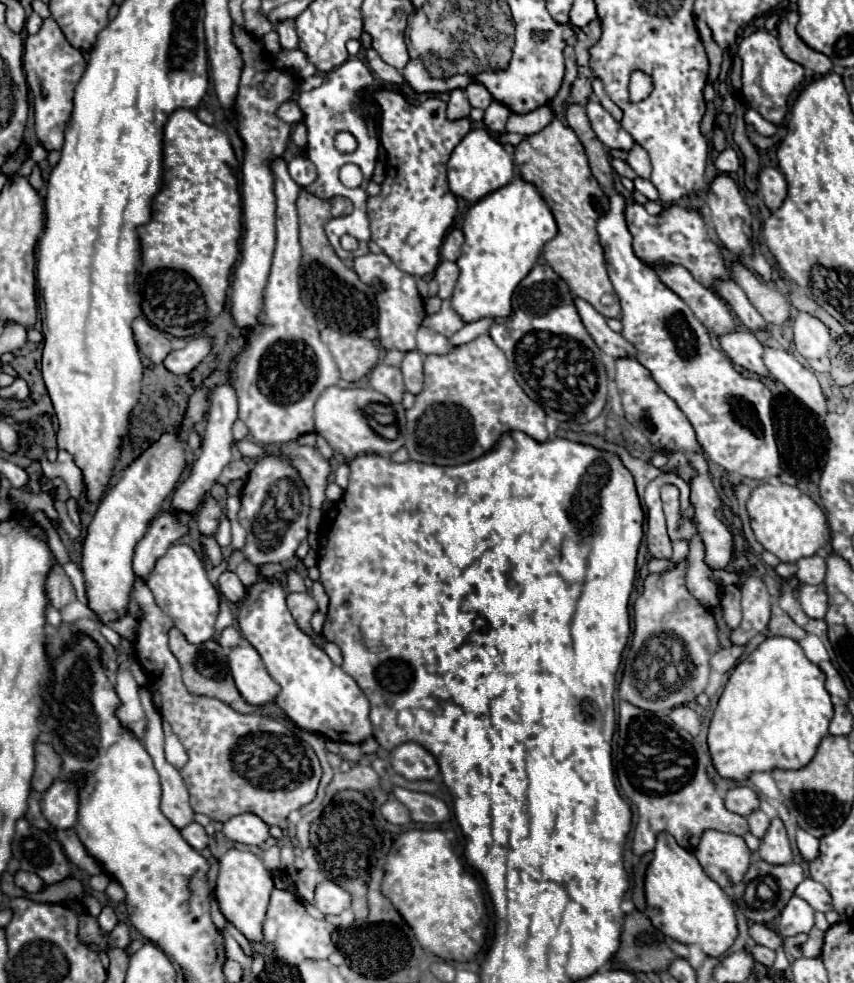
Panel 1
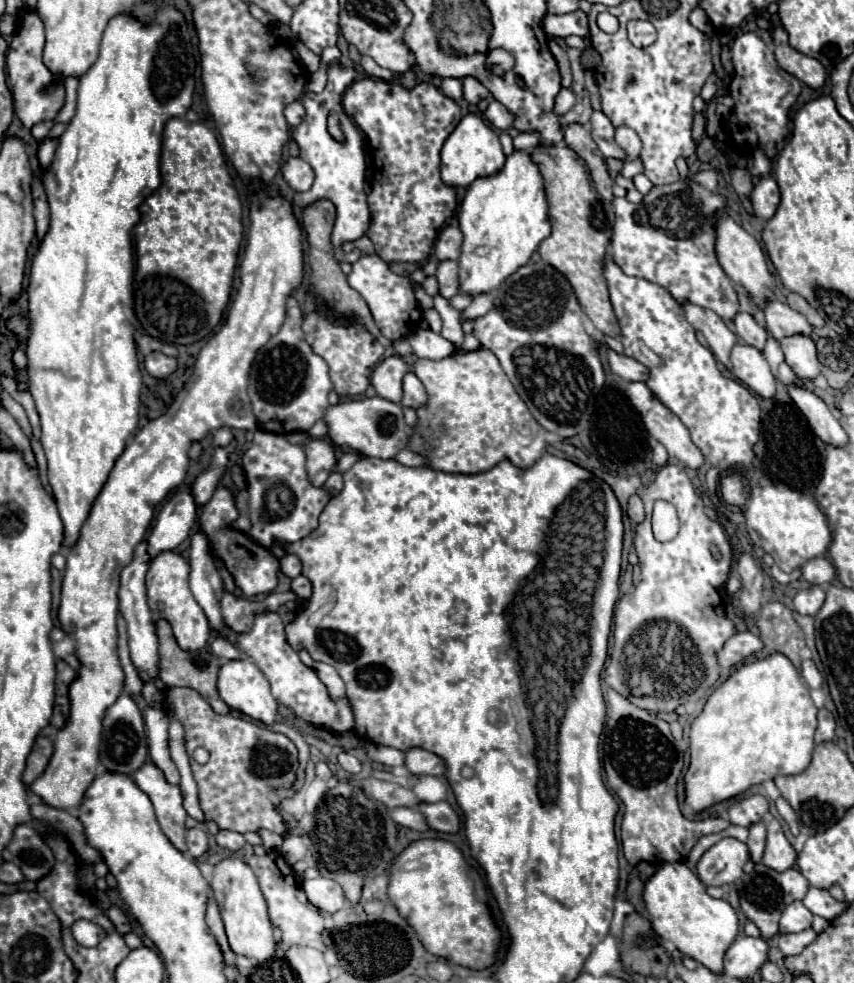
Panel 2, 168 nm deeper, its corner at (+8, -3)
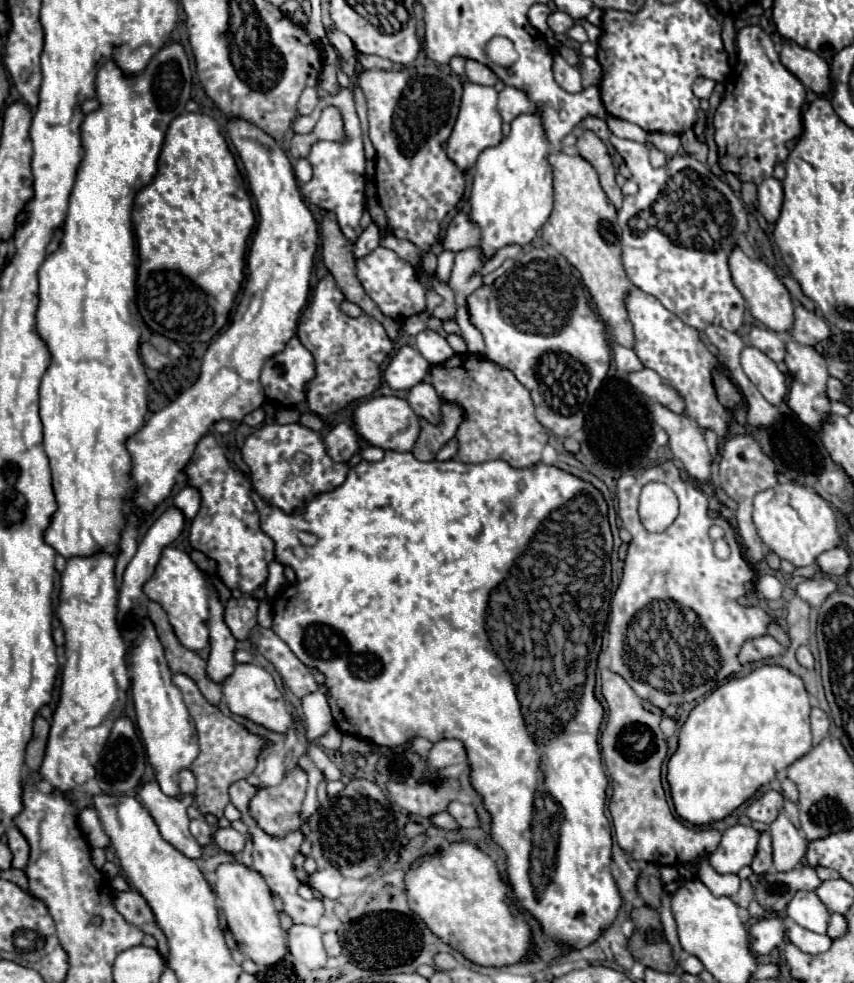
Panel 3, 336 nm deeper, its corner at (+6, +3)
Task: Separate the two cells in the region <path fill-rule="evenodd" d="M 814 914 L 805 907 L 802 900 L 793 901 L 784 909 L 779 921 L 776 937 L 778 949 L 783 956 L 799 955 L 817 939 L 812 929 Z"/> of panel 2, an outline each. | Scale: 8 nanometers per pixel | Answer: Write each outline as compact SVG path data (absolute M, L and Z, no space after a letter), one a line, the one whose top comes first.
M802 900L793 901L784 909L779 921L779 933L801 933L812 928L814 914Z
M811 928L801 933L778 933L776 941L783 956L794 956L802 953L817 936L818 933Z

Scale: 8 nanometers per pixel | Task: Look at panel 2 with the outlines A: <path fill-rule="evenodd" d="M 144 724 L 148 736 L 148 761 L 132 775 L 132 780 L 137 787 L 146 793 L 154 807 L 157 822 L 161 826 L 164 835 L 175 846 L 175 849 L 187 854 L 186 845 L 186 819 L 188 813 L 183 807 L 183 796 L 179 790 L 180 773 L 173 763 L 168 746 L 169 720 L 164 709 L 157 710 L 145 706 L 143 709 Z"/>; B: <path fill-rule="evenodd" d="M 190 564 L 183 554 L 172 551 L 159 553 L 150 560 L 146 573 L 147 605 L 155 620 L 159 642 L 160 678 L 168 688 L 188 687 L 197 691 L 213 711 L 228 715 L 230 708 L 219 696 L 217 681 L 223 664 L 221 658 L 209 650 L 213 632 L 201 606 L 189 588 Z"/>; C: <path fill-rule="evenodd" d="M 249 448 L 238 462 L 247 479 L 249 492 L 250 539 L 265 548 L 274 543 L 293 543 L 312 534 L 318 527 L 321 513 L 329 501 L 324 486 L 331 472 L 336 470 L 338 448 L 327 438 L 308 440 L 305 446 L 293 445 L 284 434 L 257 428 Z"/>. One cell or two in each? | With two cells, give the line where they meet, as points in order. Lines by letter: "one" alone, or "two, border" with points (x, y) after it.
A: two, border (148, 760), (162, 773), (166, 780), (177, 786)
B: two, border (155, 620), (166, 620), (174, 639), (184, 650), (208, 647)
C: two, border (304, 446), (307, 477), (314, 485), (323, 486)

